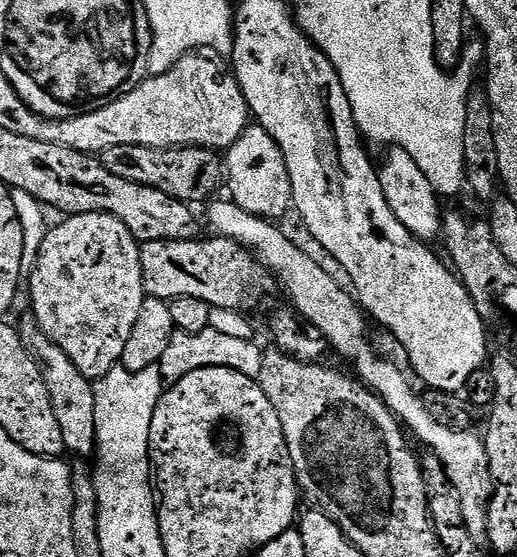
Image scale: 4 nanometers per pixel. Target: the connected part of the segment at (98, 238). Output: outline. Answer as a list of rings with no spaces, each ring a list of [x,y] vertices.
[[[74,213],[65,216],[61,221],[64,221],[61,225],[53,224],[49,228],[40,248],[38,259],[31,266],[32,282],[29,283],[28,289],[32,292],[32,313],[36,316],[35,324],[52,340],[52,344],[62,347],[62,351],[66,351],[66,355],[70,355],[70,363],[74,363],[74,367],[78,367],[78,371],[82,371],[82,375],[86,375],[89,381],[95,383],[121,364],[126,351],[126,339],[130,339],[130,331],[134,331],[134,323],[138,323],[138,315],[142,311],[142,303],[146,294],[142,259],[140,258],[141,242],[132,236],[131,231],[119,219],[109,213]]]

